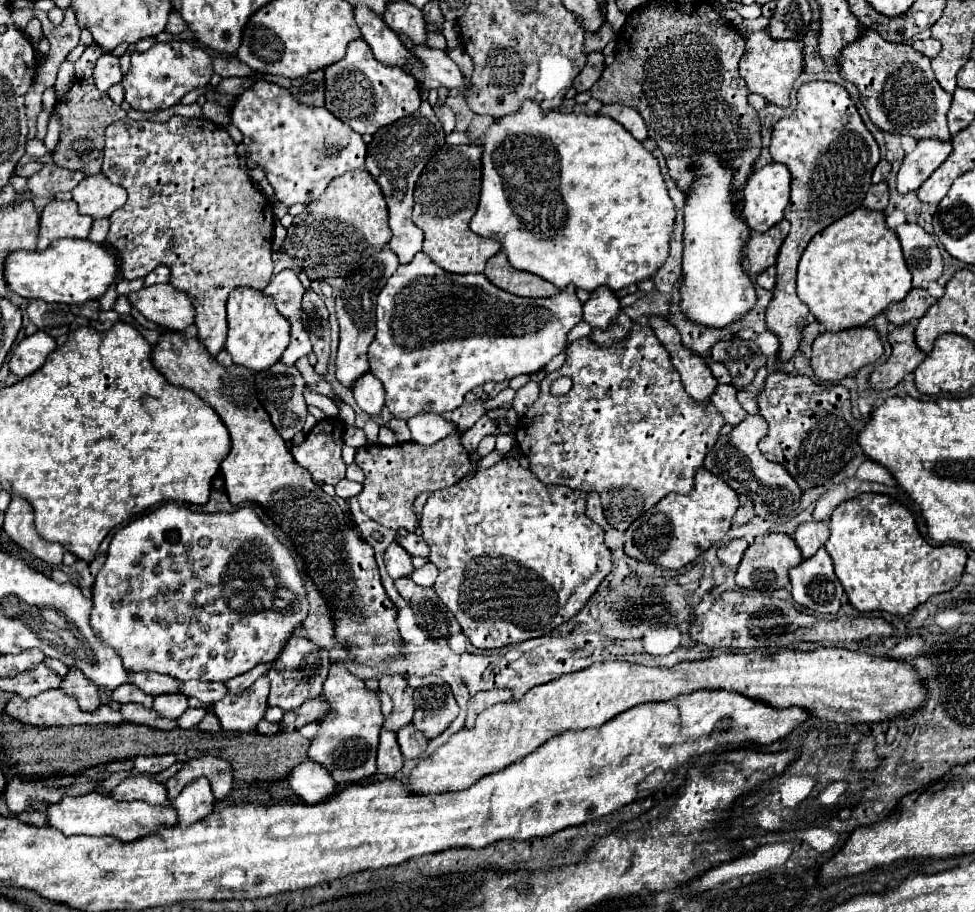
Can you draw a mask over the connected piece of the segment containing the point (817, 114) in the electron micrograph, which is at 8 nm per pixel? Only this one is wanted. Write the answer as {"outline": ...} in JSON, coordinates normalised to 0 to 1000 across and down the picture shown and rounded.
{"outline":[[[828,90],[817,101],[815,123],[795,136],[789,167],[793,178],[805,180],[811,189],[811,219],[805,228],[811,254],[803,263],[797,281],[797,309],[785,342],[787,362],[799,371],[797,393],[807,397],[817,386],[824,371],[819,349],[830,344],[828,336],[824,336],[815,322],[817,287],[838,254],[885,224],[889,206],[893,204],[893,186],[902,178],[902,160],[887,140],[875,110],[863,92]]]}

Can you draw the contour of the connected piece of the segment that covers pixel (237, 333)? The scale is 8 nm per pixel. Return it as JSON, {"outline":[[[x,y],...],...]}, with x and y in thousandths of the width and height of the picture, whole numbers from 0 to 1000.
{"outline":[[[241,316],[233,329],[233,375],[231,384],[239,390],[241,399],[247,399],[259,408],[278,404],[290,388],[296,375],[296,353],[282,338],[282,329],[259,316]]]}

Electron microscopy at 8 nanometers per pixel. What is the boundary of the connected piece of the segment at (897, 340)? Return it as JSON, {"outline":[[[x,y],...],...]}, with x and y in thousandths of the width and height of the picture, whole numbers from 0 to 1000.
{"outline":[[[928,355],[924,360],[918,360],[912,364],[912,375],[916,379],[914,393],[897,404],[897,408],[891,412],[891,423],[899,428],[916,425],[920,423],[930,410],[938,408],[938,404],[949,395],[949,386],[938,377],[938,360],[934,355]]]}

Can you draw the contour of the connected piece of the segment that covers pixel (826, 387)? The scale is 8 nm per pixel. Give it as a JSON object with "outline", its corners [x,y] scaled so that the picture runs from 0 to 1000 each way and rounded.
{"outline":[[[793,408],[785,414],[785,425],[778,432],[778,452],[789,465],[787,478],[778,485],[778,493],[791,507],[803,509],[822,537],[830,537],[846,531],[861,520],[877,500],[877,487],[883,463],[875,458],[871,447],[871,428],[863,421],[838,421],[830,412],[811,412],[805,408]]]}

